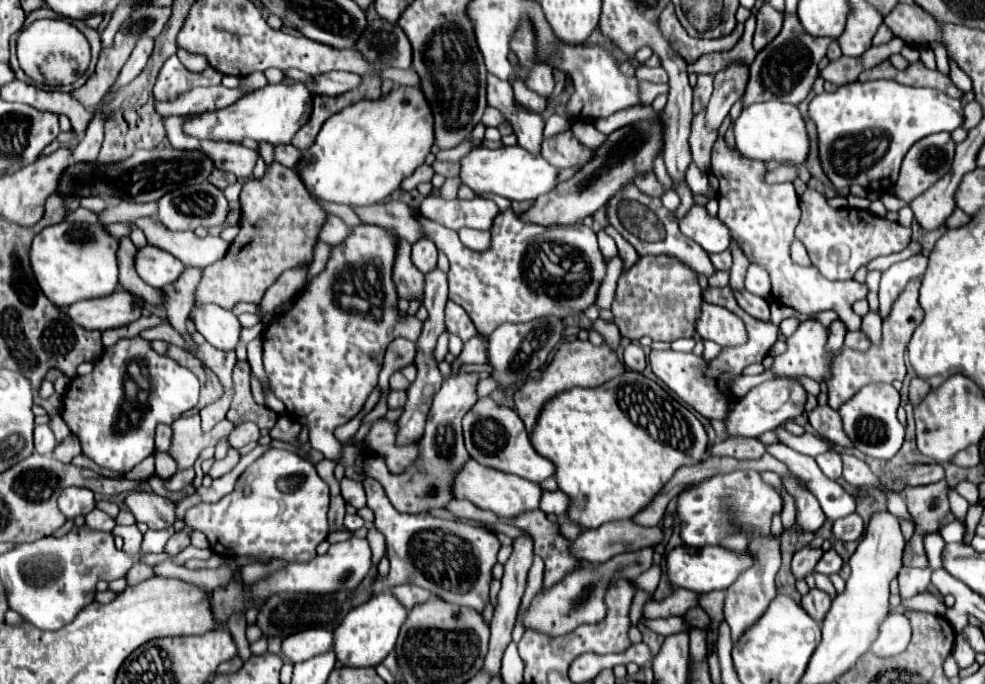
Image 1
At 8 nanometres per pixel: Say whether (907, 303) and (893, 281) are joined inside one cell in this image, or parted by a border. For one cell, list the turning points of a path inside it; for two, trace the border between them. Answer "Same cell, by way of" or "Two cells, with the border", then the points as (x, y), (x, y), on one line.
Two cells, with the border (883, 321), (885, 321), (891, 315), (891, 310), (893, 309), (895, 302), (899, 299), (901, 293), (905, 291), (905, 288), (913, 280), (921, 280)

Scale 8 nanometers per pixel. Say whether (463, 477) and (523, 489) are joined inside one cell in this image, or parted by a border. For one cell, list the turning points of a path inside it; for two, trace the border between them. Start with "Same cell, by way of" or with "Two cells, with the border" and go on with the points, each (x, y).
Same cell, by way of (520, 486)

